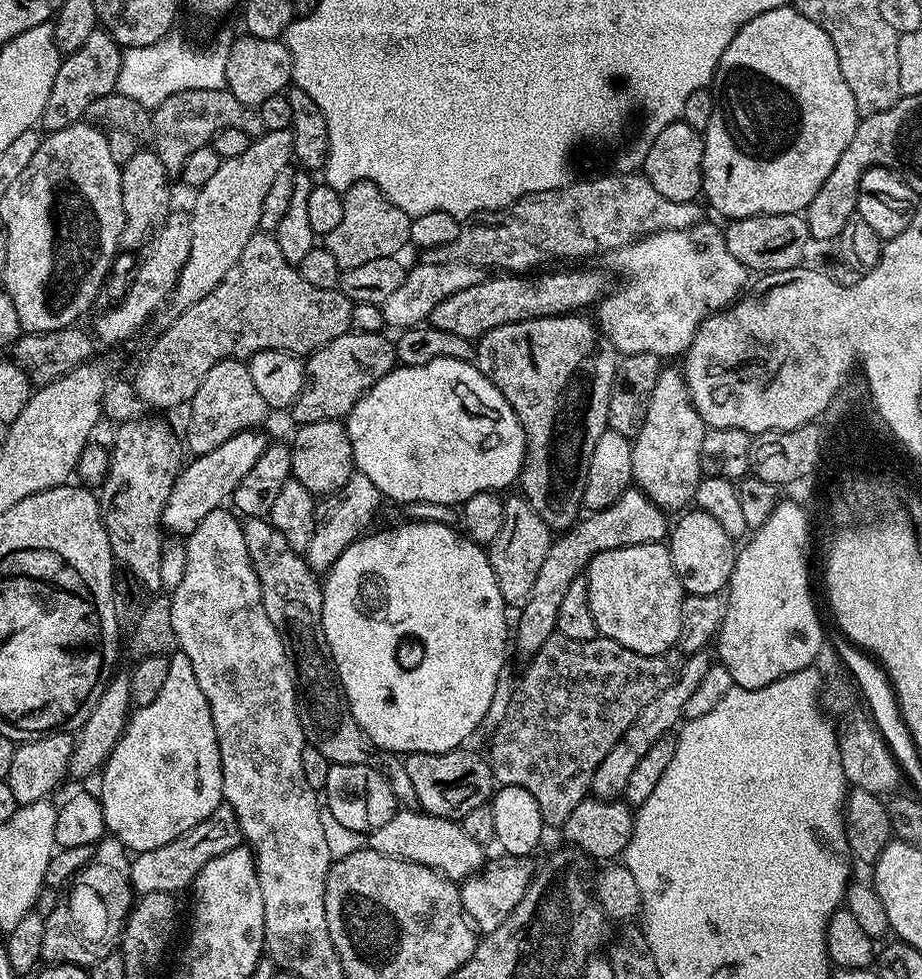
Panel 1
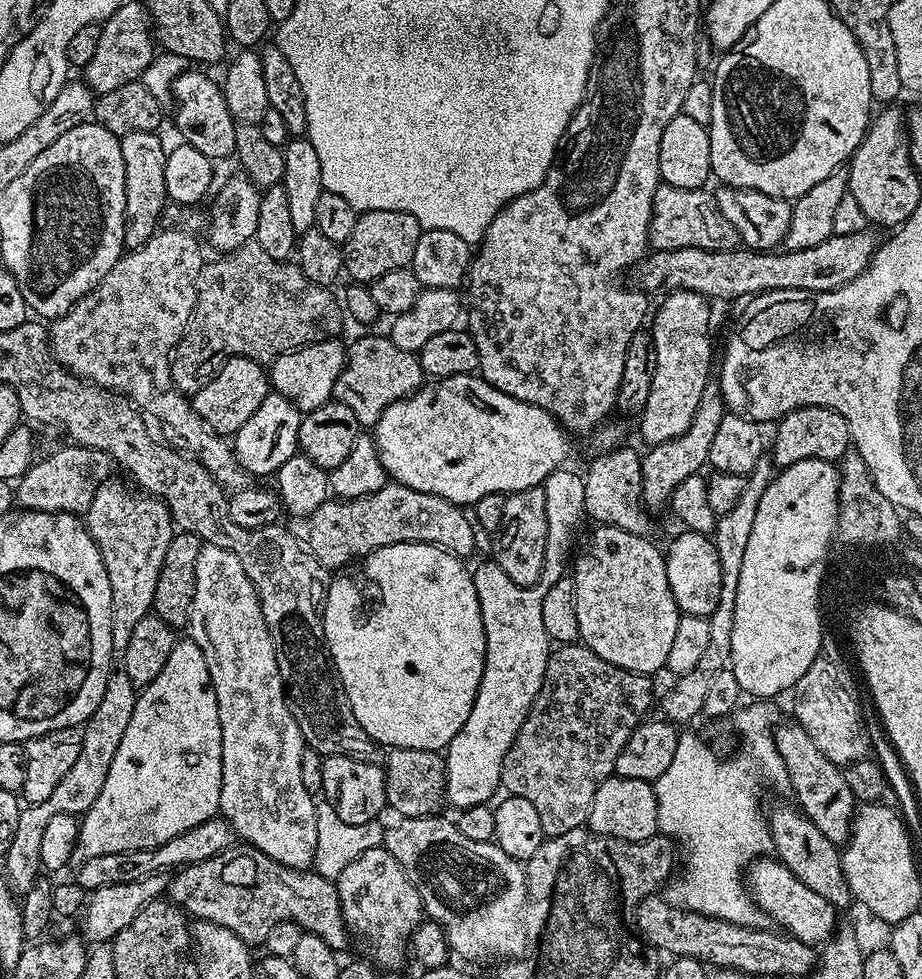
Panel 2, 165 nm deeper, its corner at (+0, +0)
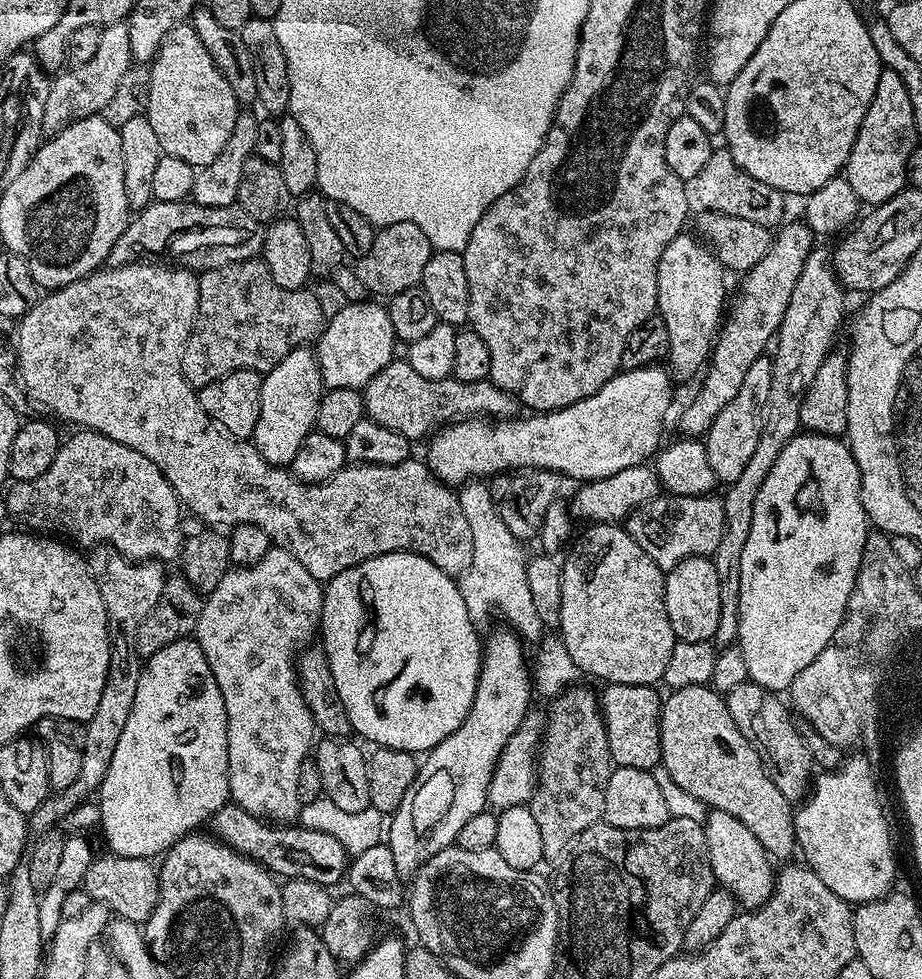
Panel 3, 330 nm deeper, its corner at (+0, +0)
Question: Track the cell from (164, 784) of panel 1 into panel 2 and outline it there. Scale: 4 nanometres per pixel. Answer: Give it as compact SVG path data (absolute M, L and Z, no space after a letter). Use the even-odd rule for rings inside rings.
M191 638L177 639L174 650L170 650L170 658L166 658L166 666L162 666L158 678L154 678L154 682L150 682L150 686L139 689L136 705L134 706L134 715L130 718L130 726L126 726L126 734L122 734L122 743L118 745L118 754L114 754L114 762L110 762L110 774L106 774L106 782L102 782L102 791L99 792L98 798L94 802L94 806L90 806L88 812L83 813L82 819L79 821L77 830L77 842L73 848L71 863L78 865L84 863L86 858L96 858L98 854L118 854L119 852L129 852L130 850L146 850L154 846L162 846L166 842L170 842L170 838L178 838L178 834L182 834L186 830L190 830L194 826L198 826L202 822L213 819L220 812L220 791L222 790L222 726L218 718L218 698L214 694L214 686L210 682L210 670L206 670L206 654L202 654L202 650L196 645Z

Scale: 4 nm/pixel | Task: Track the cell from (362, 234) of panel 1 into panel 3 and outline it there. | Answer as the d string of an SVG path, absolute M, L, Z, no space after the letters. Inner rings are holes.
M394 222L385 224L379 229L370 245L370 250L355 261L354 267L362 286L366 286L369 294L376 298L390 298L402 290L410 290L419 285L422 270L426 262L430 262L433 254L432 243L414 222Z

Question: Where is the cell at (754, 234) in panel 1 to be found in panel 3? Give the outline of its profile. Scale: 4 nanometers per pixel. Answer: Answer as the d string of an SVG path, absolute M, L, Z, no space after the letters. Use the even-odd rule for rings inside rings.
M724 146L713 147L706 166L702 166L701 172L690 182L690 188L694 193L695 203L697 200L701 204L699 206L701 209L710 212L730 214L734 218L746 218L770 230L775 229L785 219L783 218L785 193L766 186L766 182L758 182L754 174L746 174L746 170L742 170L742 166L734 162L734 158Z

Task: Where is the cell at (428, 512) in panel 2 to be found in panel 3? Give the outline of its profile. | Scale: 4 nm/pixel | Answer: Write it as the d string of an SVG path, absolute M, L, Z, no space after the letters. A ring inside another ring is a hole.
M137 262L117 268L101 267L80 280L75 280L66 286L41 295L37 299L36 305L26 315L19 317L17 324L20 325L16 328L16 340L14 336L14 368L26 396L37 400L40 404L45 404L53 412L53 414L51 413L53 417L61 416L62 419L76 424L72 426L97 432L114 442L122 442L122 446L130 446L130 450L138 450L138 454L146 454L146 458L150 458L150 462L154 462L154 466L158 466L158 470L162 470L166 482L170 482L170 486L176 491L181 505L187 511L189 508L198 519L205 520L208 523L205 525L231 530L237 524L253 524L266 530L266 534L271 538L275 547L284 548L290 554L294 554L294 558L298 558L298 562L302 562L302 566L306 566L306 570L310 570L310 574L314 574L314 578L318 581L333 580L338 574L342 574L342 570L350 570L350 566L358 566L370 558L391 552L413 552L419 556L425 556L430 562L434 562L434 566L438 566L438 570L442 570L453 578L459 578L470 570L470 562L474 562L474 534L466 522L466 514L462 514L460 497L449 485L436 479L436 475L429 470L423 459L409 458L390 466L349 463L342 470L338 470L338 474L334 474L329 480L308 484L305 480L300 480L297 476L292 475L287 467L266 462L266 458L262 458L262 454L258 454L258 450L251 442L237 440L235 436L228 435L219 424L213 422L206 414L206 410L202 410L197 389L193 388L191 382L180 372L184 347L190 338L192 324L196 321L198 314L199 275L191 272L188 268L179 266L167 268L164 264L144 263Z

